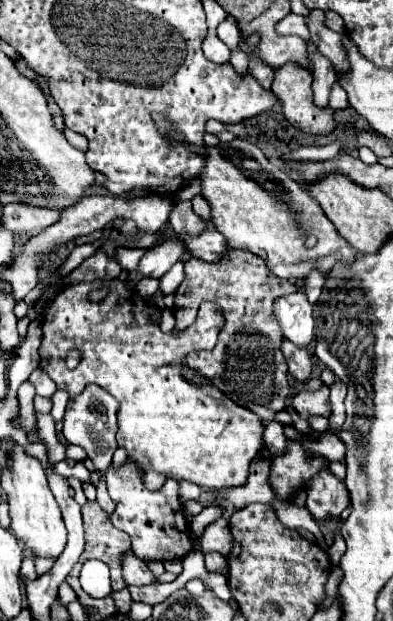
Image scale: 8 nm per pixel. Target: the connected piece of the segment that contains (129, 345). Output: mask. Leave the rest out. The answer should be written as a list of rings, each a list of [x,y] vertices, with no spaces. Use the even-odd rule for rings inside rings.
[[[93,281],[65,287],[53,299],[49,311],[43,317],[43,341],[41,341],[41,369],[57,383],[59,389],[69,391],[69,395],[77,395],[85,383],[97,383],[105,391],[109,391],[119,403],[119,433],[117,441],[127,449],[131,459],[137,459],[143,467],[143,483],[151,489],[157,489],[165,483],[165,479],[187,479],[201,489],[223,489],[223,487],[241,487],[249,477],[249,463],[263,449],[263,421],[245,411],[245,407],[237,407],[227,395],[221,395],[217,387],[193,385],[181,377],[181,365],[185,353],[211,349],[217,341],[221,327],[225,325],[223,309],[213,301],[203,301],[199,307],[199,315],[195,323],[191,323],[185,333],[161,333],[159,325],[151,321],[153,315],[161,315],[157,307],[153,307],[147,299],[139,297],[139,293],[127,283],[113,281]],[[93,287],[109,287],[109,295],[101,303],[93,303],[87,299]],[[73,347],[81,347],[85,357],[75,369],[67,369],[65,359]]]

